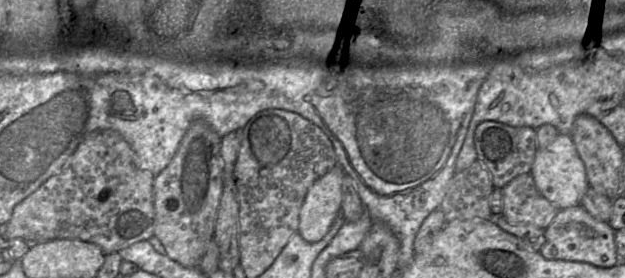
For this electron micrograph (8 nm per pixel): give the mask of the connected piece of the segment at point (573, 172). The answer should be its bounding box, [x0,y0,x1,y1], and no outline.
[530,133,590,210]

